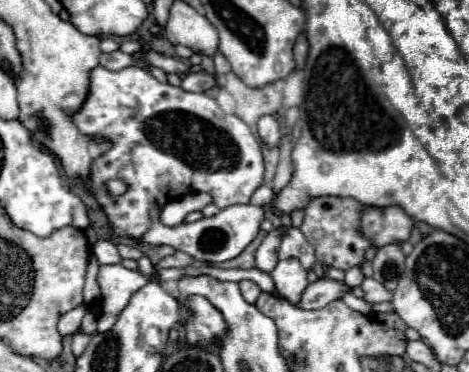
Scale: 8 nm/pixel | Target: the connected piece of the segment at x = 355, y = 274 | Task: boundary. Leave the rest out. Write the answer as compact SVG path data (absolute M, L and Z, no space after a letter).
M358 265L358 267L352 267L352 269L346 271L346 279L344 279L344 283L346 283L348 287L358 287L358 285L362 283L362 279L364 279L364 275L362 275L360 265Z

